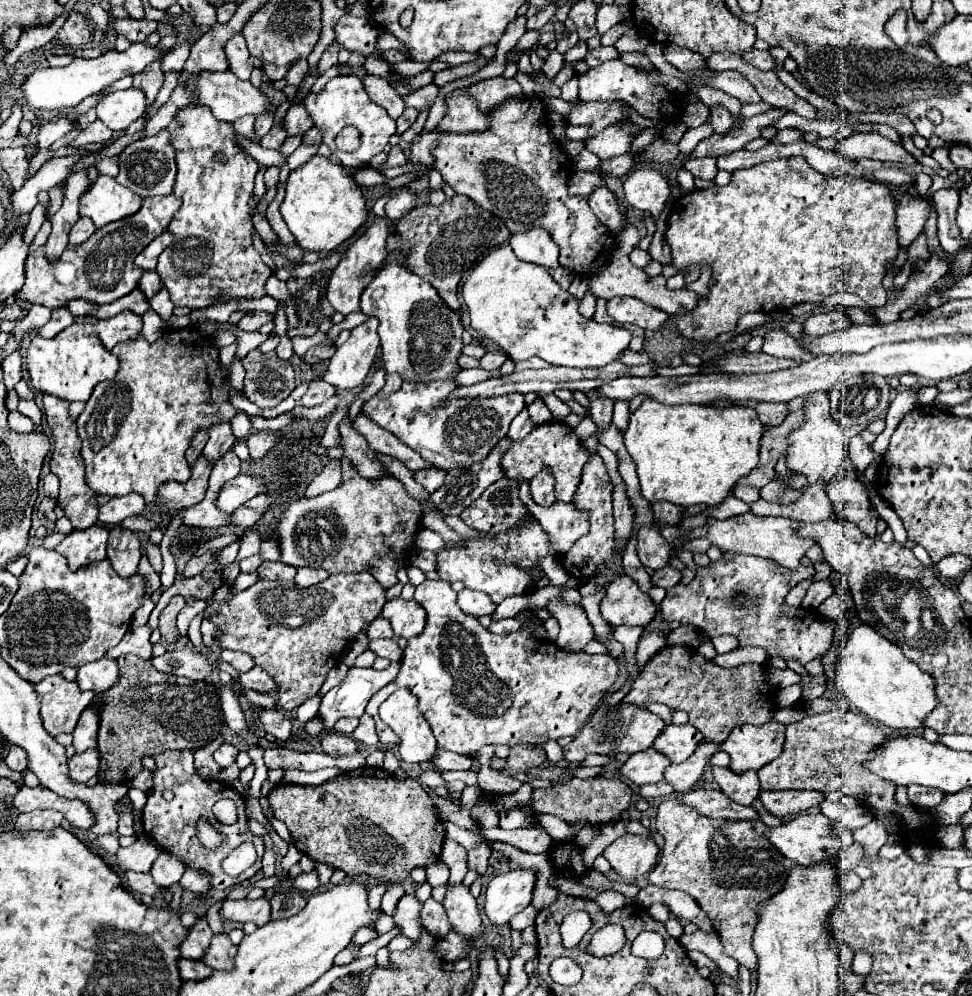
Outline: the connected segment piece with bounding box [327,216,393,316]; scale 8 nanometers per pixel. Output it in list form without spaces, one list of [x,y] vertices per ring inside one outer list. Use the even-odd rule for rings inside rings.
[[[375,216],[375,220],[365,228],[365,232],[361,234],[361,238],[357,238],[349,250],[347,256],[339,262],[339,266],[333,270],[331,280],[329,280],[329,290],[327,290],[327,300],[331,302],[331,306],[341,312],[343,316],[357,312],[359,310],[359,296],[365,290],[365,286],[369,284],[369,278],[373,274],[373,270],[377,270],[381,266],[381,262],[387,258],[387,238],[391,236],[393,228],[391,228],[391,220],[387,216],[379,218]]]

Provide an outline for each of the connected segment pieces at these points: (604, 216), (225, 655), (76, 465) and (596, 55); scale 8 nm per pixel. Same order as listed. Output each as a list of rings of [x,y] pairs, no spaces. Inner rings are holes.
[[[599,186],[589,194],[589,206],[601,224],[605,224],[611,232],[623,230],[623,218],[615,206],[615,194],[607,186]]]
[[[221,650],[221,660],[229,662],[237,672],[249,672],[255,666],[251,656],[243,652],[233,652],[233,650]]]
[[[45,394],[43,402],[45,402],[45,420],[55,438],[55,450],[51,454],[49,466],[51,466],[51,472],[57,474],[61,480],[57,504],[63,508],[65,516],[71,520],[73,528],[81,528],[81,530],[89,528],[97,524],[99,504],[97,504],[97,494],[93,494],[93,490],[87,486],[87,480],[85,480],[85,466],[81,460],[81,438],[77,434],[77,424],[69,414],[69,400],[61,400],[57,396]]]
[[[599,46],[599,48],[587,52],[585,62],[587,62],[589,68],[593,68],[593,66],[599,66],[599,64],[603,64],[603,62],[607,62],[607,60],[613,60],[613,58],[619,58],[619,52],[617,52],[615,46],[611,46],[611,48]]]

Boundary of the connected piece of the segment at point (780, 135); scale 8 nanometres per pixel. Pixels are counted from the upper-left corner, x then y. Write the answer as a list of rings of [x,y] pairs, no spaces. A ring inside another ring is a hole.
[[[783,128],[783,130],[777,130],[777,134],[769,142],[791,144],[791,142],[799,142],[799,140],[803,140],[803,132],[801,130],[797,130],[797,128]]]

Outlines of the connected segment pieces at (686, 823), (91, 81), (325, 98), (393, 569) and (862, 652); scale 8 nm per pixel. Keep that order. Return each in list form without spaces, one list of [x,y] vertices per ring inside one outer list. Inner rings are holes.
[[[669,798],[661,802],[657,810],[657,832],[665,838],[663,856],[649,874],[651,884],[683,890],[693,896],[711,918],[725,954],[751,968],[751,972],[757,968],[757,956],[751,948],[751,934],[757,924],[755,910],[763,900],[783,888],[789,868],[793,866],[789,858],[781,856],[781,852],[765,840],[765,828],[761,820],[733,822],[703,818],[677,798]]]
[[[131,44],[129,50],[125,50],[125,52],[111,50],[99,58],[91,58],[91,60],[77,58],[69,66],[63,66],[63,68],[39,68],[31,76],[27,76],[19,86],[19,90],[23,94],[23,104],[27,104],[33,110],[69,112],[83,98],[103,90],[105,86],[109,86],[111,82],[115,82],[127,74],[141,72],[151,62],[161,60],[161,56],[163,56],[163,52],[157,46],[151,48],[147,44]]]
[[[331,78],[325,86],[325,90],[321,92],[309,92],[303,98],[303,106],[309,112],[311,120],[315,122],[317,128],[321,128],[323,134],[323,142],[331,148],[333,156],[347,168],[365,168],[369,164],[369,160],[383,152],[383,148],[387,146],[391,136],[396,133],[396,123],[389,117],[387,112],[377,106],[375,102],[369,100],[367,92],[363,90],[363,84],[357,84],[357,78]],[[345,126],[355,126],[361,132],[361,148],[357,152],[341,152],[335,148],[335,136],[341,132],[341,128]]]
[[[341,458],[341,470],[341,486],[315,498],[301,498],[289,504],[279,522],[273,524],[271,530],[281,538],[281,562],[295,568],[325,568],[329,574],[373,568],[377,582],[389,588],[397,582],[397,560],[407,558],[413,550],[411,542],[405,540],[421,522],[421,506],[407,494],[403,482],[391,474],[365,478],[347,458]]]
[[[861,624],[851,630],[837,656],[837,690],[861,714],[889,728],[923,728],[923,718],[937,706],[933,688],[933,678],[921,672],[915,662],[903,656],[899,646],[879,636],[871,626]]]

